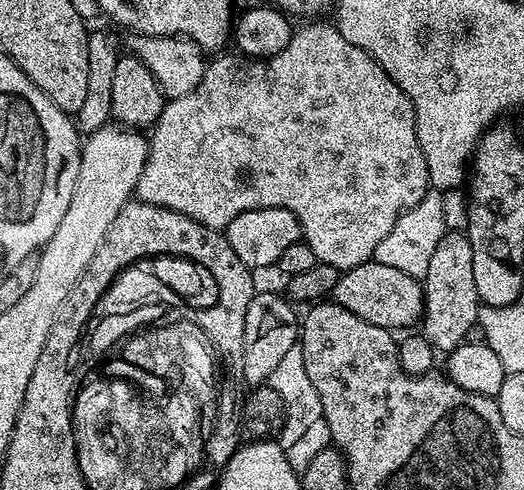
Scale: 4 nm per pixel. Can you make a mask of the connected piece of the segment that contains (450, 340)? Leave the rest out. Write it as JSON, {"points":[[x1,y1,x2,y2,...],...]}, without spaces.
{"points":[[447,231,433,257,425,276,425,304,421,318,422,336,436,351,450,351,468,340,470,329,476,328,481,302,473,283,473,247,466,232]]}

